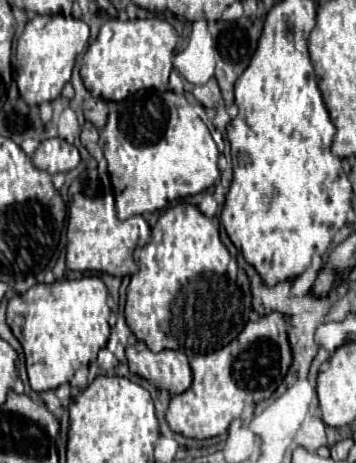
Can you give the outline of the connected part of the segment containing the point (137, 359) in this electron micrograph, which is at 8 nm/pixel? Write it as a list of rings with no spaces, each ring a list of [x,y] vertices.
[[[137,342],[133,346],[125,348],[127,354],[127,362],[129,362],[129,370],[145,380],[149,380],[153,386],[157,388],[165,388],[171,394],[181,394],[183,390],[187,390],[191,386],[191,368],[187,362],[187,356],[183,352],[177,350],[163,350],[159,354],[151,352],[143,342]]]

